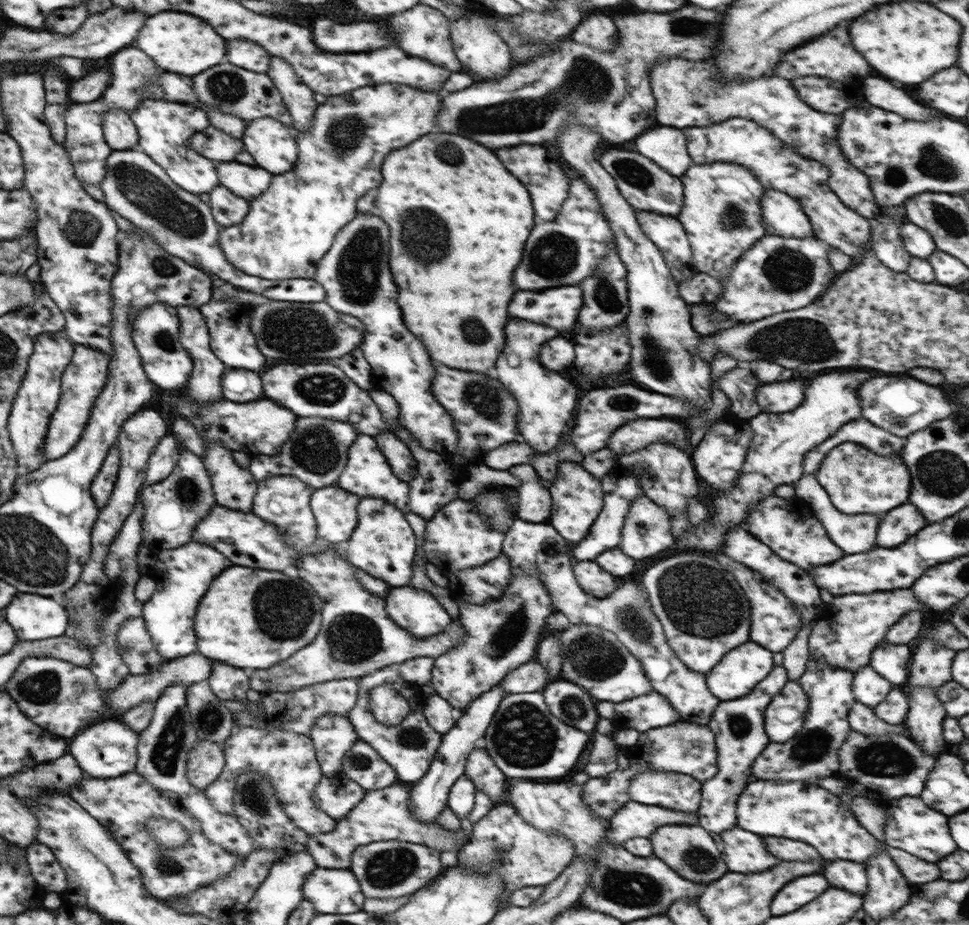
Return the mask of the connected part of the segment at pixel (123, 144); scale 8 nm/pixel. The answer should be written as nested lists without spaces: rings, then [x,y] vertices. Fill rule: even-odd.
[[[114,108],[105,114],[104,135],[111,151],[133,150],[140,145],[137,125],[131,116],[120,108]]]

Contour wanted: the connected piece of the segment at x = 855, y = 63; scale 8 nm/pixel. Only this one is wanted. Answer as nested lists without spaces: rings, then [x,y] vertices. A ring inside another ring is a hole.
[[[852,20],[842,22],[842,26],[836,26],[832,30],[832,34],[826,32],[826,34],[814,38],[812,42],[798,46],[798,50],[786,52],[782,56],[782,60],[778,62],[778,66],[774,68],[774,76],[786,78],[786,80],[796,80],[802,76],[822,76],[822,78],[838,80],[838,82],[850,82],[858,76],[870,76],[870,72],[872,72],[870,64],[866,62],[866,58],[862,58],[862,54],[854,52],[854,46],[850,44],[850,34],[848,34],[850,26],[852,26]],[[830,38],[834,38],[834,44]],[[830,46],[832,46],[832,50],[830,50]],[[844,46],[850,46],[850,48],[844,48]]]

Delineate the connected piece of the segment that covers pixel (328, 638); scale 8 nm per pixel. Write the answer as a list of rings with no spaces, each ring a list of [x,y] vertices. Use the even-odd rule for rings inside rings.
[[[324,550],[322,554],[302,556],[296,566],[299,570],[298,577],[310,583],[318,598],[322,600],[320,633],[314,641],[304,646],[302,650],[298,650],[296,654],[292,654],[288,660],[272,668],[256,670],[250,676],[250,688],[256,692],[287,693],[320,682],[346,678],[359,679],[382,667],[411,658],[421,656],[436,658],[450,648],[456,647],[464,637],[464,628],[456,619],[445,632],[426,641],[413,638],[402,626],[398,626],[392,618],[388,618],[385,599],[364,590],[362,582],[354,578],[354,566],[348,560],[340,558],[336,550]]]

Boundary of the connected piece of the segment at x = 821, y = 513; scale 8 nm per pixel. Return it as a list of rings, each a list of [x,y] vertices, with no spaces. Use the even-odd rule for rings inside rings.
[[[806,474],[800,477],[800,480],[794,484],[796,490],[796,497],[802,500],[806,500],[816,518],[824,524],[826,532],[830,537],[830,540],[838,548],[844,550],[844,554],[860,554],[860,552],[868,552],[877,547],[877,534],[878,534],[878,525],[880,524],[881,516],[872,516],[872,514],[856,514],[856,516],[846,516],[838,510],[827,493],[825,493],[824,488],[818,484],[816,476],[814,474]]]

